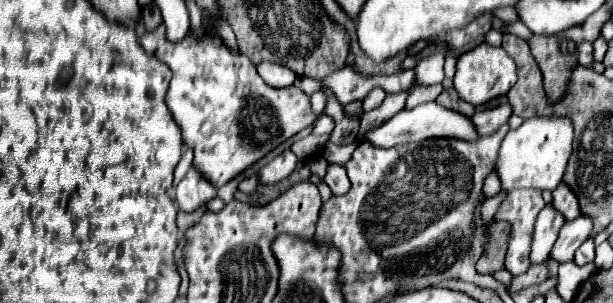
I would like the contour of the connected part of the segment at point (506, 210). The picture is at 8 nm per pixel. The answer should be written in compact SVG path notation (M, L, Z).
M513 190L507 192L499 210L495 212L495 222L505 220L511 226L505 254L505 270L513 276L527 272L529 268L529 246L533 224L537 214L545 206L541 192L537 190Z

